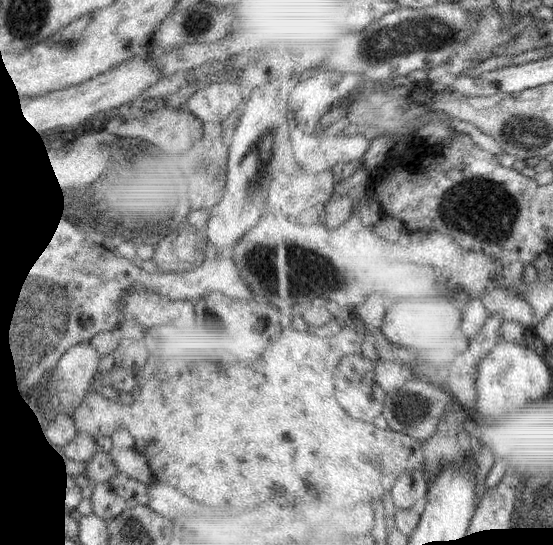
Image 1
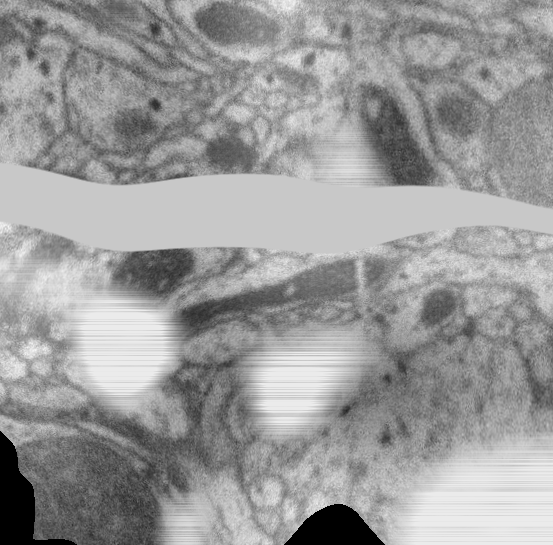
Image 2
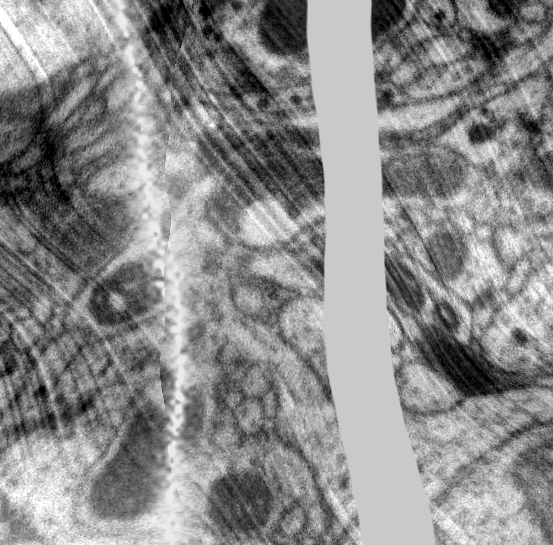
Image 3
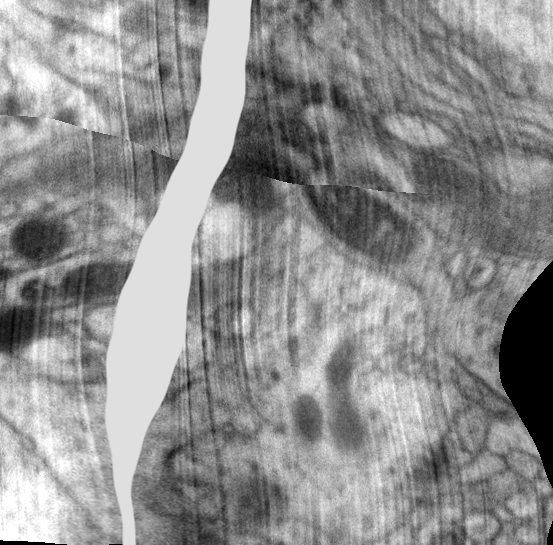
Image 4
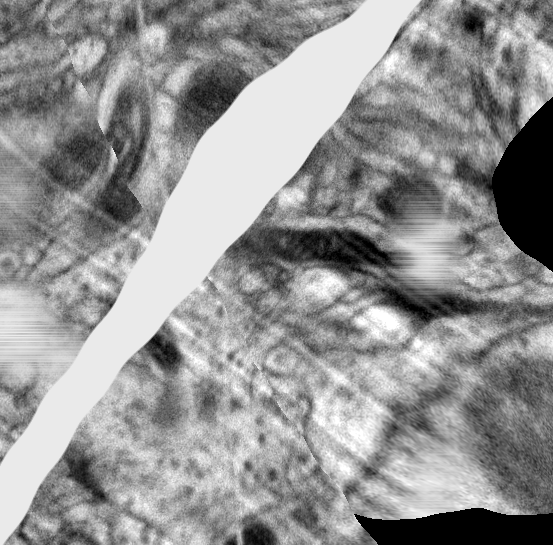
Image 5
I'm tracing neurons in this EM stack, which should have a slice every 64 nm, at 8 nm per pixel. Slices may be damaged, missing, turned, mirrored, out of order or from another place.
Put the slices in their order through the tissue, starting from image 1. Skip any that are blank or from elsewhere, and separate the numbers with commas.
1, 2, 5, 4, 3

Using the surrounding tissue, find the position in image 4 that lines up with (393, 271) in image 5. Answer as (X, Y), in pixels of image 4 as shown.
(36, 305)

